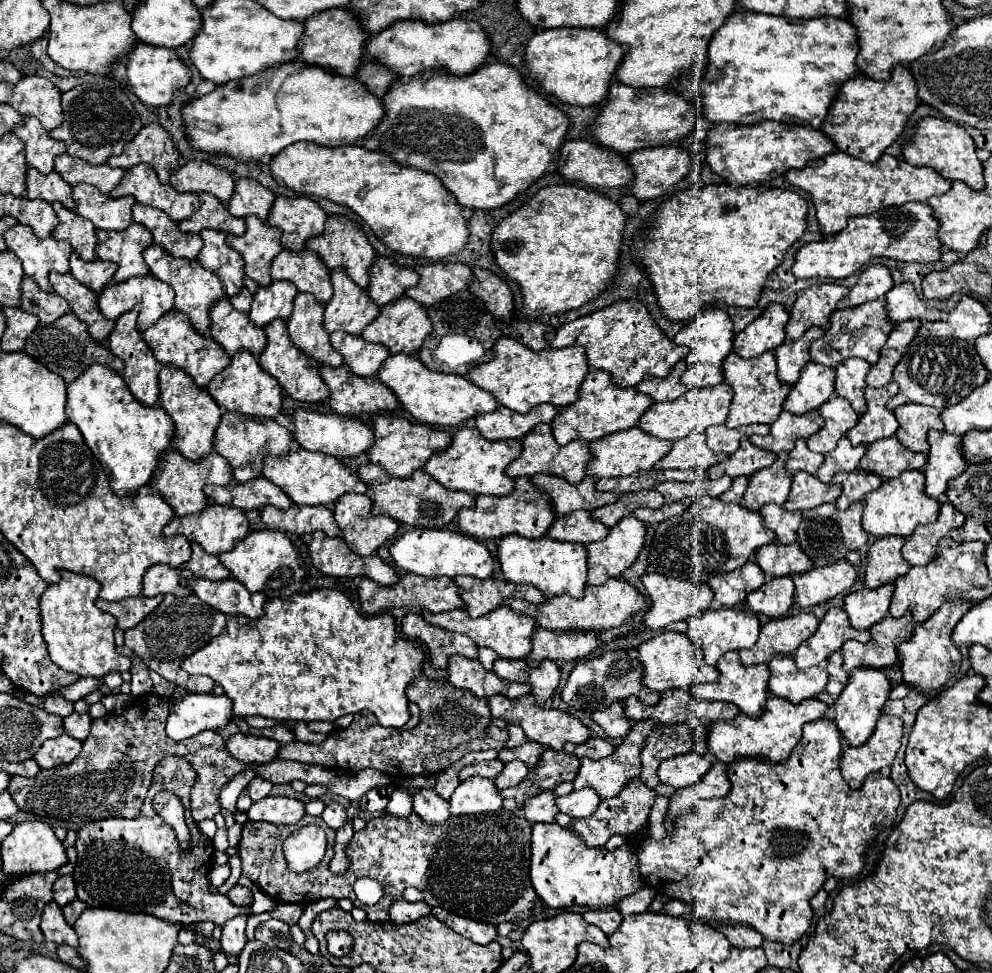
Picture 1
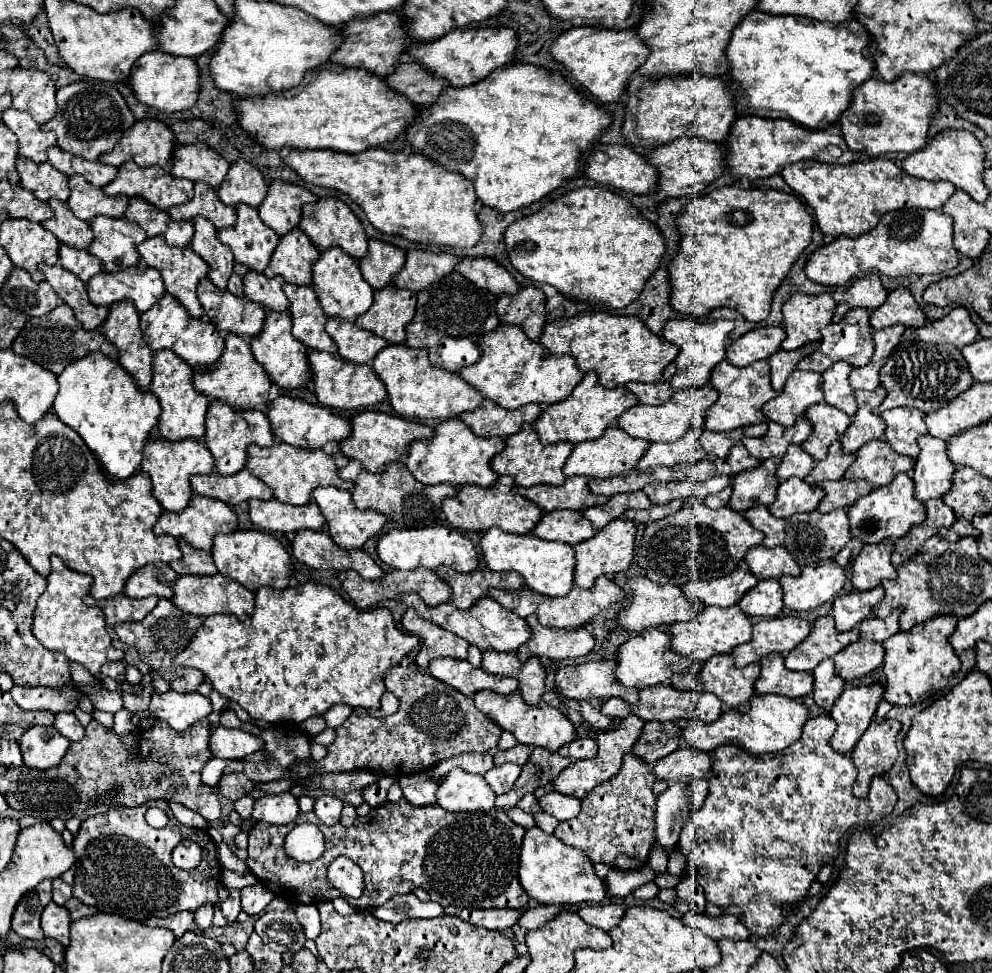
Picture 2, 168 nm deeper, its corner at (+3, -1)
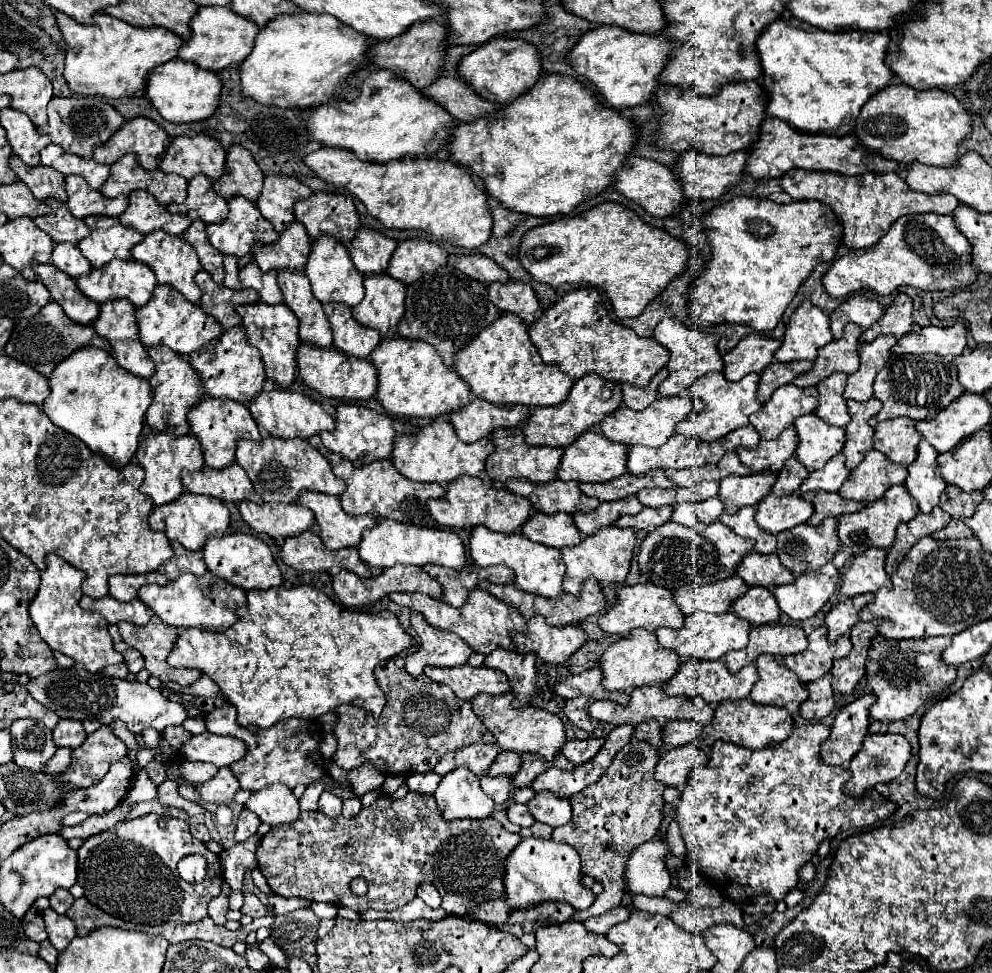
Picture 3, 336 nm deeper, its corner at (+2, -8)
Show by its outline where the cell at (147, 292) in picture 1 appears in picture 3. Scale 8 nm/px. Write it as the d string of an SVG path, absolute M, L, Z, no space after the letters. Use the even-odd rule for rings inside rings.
M112 260L104 268L98 268L98 270L92 270L90 274L86 274L86 276L80 276L76 280L76 286L80 288L80 292L88 300L94 300L96 304L104 304L106 300L116 300L116 298L128 298L136 308L142 308L152 298L152 292L156 288L156 276L142 262L136 262L136 260L130 260L130 262Z

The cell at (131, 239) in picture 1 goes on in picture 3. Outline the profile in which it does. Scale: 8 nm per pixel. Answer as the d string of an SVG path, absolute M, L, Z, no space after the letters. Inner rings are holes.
M88 216L84 222L92 228L92 234L80 240L78 248L94 268L102 268L110 260L132 260L132 246L144 238L138 230L122 226L118 218Z

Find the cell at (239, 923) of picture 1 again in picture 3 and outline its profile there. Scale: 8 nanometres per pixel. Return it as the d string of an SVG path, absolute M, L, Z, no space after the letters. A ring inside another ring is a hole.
M250 836L246 842L240 842L232 846L230 850L224 850L220 854L220 864L224 872L224 882L230 886L230 910L240 910L244 904L244 892L242 892L242 880L246 870L256 868L256 846L260 838Z

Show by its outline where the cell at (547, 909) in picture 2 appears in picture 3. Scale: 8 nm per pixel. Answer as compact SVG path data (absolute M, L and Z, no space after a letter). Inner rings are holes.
M632 740L618 752L618 756L614 756L606 776L602 776L598 784L592 784L586 792L570 798L574 812L572 822L554 828L552 840L576 848L582 858L582 872L604 886L604 892L596 896L594 904L584 912L576 912L572 920L584 922L590 916L606 914L620 906L626 892L626 860L640 844L648 842L656 834L662 822L662 790L666 786L654 780L656 762L658 752L654 752L654 748Z

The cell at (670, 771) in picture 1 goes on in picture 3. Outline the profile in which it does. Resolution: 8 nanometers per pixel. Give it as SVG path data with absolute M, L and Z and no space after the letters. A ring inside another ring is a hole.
M686 744L682 748L672 748L664 752L654 768L654 778L662 782L664 786L682 786L690 772L698 766L704 766L708 760L702 754L700 748L694 748L694 744Z

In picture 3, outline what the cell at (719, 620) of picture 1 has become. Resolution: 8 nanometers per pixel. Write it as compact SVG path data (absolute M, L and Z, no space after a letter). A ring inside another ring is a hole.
M694 612L684 618L684 626L680 630L672 628L658 628L654 632L658 636L658 644L676 652L682 658L700 658L700 660L720 660L730 650L742 650L748 644L750 624L732 612L726 614L704 614Z

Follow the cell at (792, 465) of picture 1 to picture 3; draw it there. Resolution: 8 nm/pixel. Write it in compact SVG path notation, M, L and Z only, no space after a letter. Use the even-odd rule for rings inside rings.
M792 456L784 462L784 468L778 472L778 478L776 478L776 484L772 486L772 492L774 494L792 494L792 492L798 492L800 484L808 478L808 470Z

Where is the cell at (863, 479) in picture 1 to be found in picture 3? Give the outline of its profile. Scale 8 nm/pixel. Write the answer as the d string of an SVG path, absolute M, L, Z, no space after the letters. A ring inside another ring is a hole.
M814 490L814 492L808 492L804 494L806 500L810 500L814 504L814 514L810 518L810 524L818 526L822 524L824 518L828 516L842 516L842 514L848 514L848 512L858 512L862 510L866 504L858 502L858 500L846 500L842 498L838 492L822 492L822 490Z

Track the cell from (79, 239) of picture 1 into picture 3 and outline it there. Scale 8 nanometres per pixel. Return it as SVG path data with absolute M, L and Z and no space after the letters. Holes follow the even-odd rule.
M46 200L46 204L52 208L52 214L34 218L34 224L40 230L44 230L56 244L60 244L60 242L78 244L82 238L90 236L92 230L84 224L84 220L74 218L64 202Z

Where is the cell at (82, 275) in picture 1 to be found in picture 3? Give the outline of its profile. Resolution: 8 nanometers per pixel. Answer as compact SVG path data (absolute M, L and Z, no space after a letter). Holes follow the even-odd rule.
M56 244L52 252L52 264L72 278L84 276L92 270L92 264L84 258L84 254L74 244Z

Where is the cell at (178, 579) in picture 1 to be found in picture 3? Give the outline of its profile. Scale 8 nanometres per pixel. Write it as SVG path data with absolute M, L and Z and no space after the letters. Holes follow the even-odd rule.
M158 572L142 574L142 576L124 576L124 574L110 576L110 580L108 580L108 584L110 584L110 596L122 598L122 600L138 598L138 588L140 588L142 584L160 582L162 578L164 578L164 576L158 574Z

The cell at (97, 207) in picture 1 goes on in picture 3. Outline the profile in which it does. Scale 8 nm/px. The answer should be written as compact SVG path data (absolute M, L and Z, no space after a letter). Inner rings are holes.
M66 176L68 210L84 220L86 216L112 216L118 218L128 208L128 198L106 198L98 190L92 190L82 176Z

